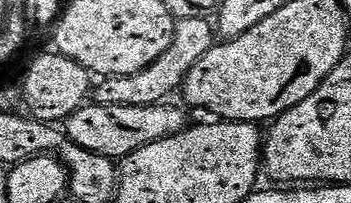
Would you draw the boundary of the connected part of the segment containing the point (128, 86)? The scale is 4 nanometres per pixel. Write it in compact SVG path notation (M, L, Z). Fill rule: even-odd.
M208 16L182 17L174 24L173 38L167 51L159 55L149 67L135 71L133 75L119 75L118 77L103 77L94 84L91 97L99 105L115 106L143 106L159 105L170 100L173 92L180 90L185 83L185 77L211 51L215 44L215 25Z

